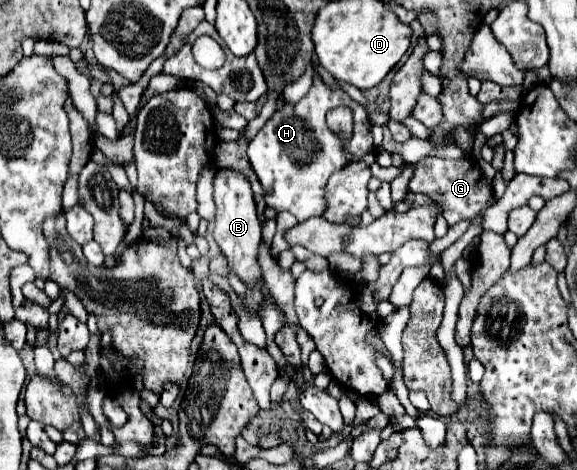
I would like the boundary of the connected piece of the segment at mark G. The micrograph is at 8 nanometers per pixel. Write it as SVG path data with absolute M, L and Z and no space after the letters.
M459 157L457 161L421 159L413 165L413 169L415 171L409 181L409 189L415 193L425 193L435 203L439 203L449 225L455 225L461 219L473 219L479 211L493 205L493 181L487 181L479 163L473 157Z

